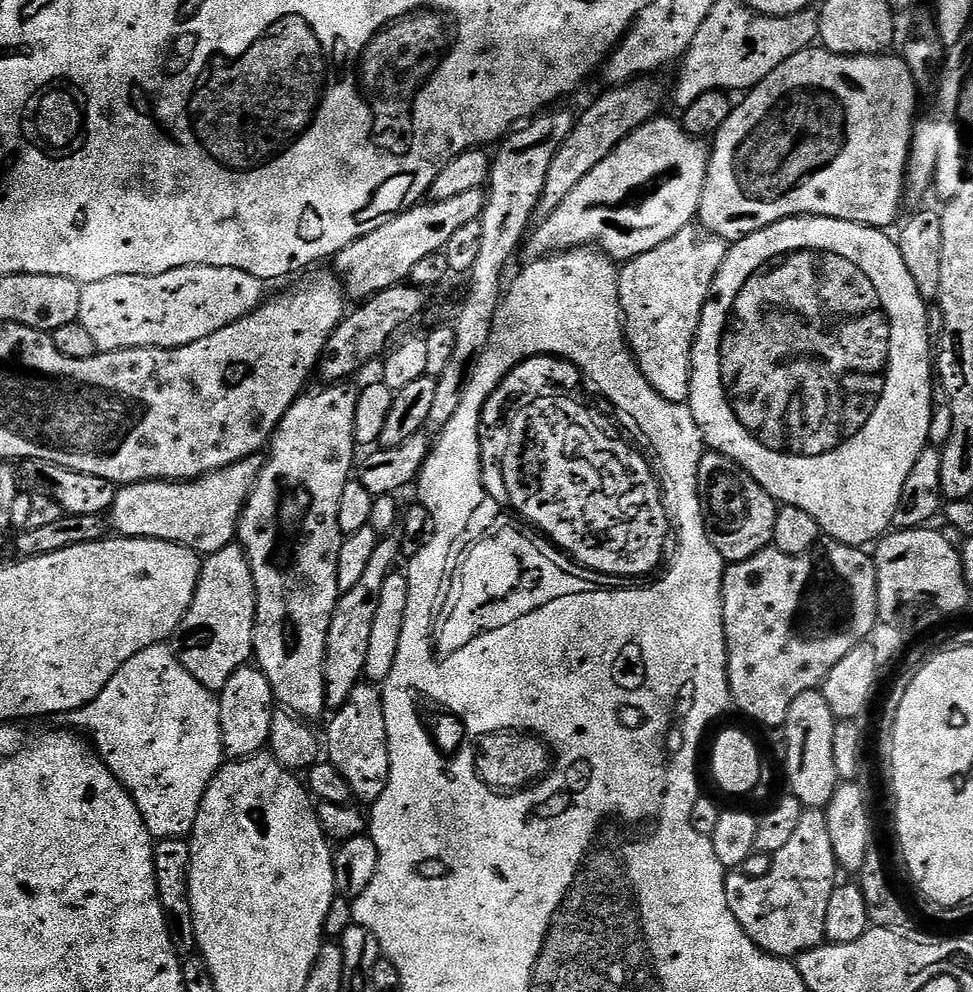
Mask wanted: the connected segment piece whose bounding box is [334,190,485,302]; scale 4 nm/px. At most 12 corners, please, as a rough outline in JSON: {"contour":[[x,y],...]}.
{"contour":[[485,193],[421,202],[334,257],[347,299],[405,283],[479,220]]}

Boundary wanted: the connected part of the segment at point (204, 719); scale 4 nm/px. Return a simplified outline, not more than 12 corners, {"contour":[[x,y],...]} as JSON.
{"contour":[[167,643],[78,719],[156,840],[226,760],[217,693]]}

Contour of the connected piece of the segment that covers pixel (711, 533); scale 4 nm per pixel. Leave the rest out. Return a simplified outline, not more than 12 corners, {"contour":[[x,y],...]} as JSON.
{"contour":[[730,458],[698,462],[714,550],[737,564],[772,544],[775,500]]}

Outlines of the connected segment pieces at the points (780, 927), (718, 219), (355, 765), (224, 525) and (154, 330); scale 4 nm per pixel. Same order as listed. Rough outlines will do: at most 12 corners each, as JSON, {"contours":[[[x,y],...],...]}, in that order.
{"contours":[[[805,810],[770,874],[725,875],[738,926],[764,952],[825,943],[838,865]],[[811,46],[711,137],[698,224],[891,229],[905,65]],[[354,686],[331,713],[326,760],[353,797],[374,802],[390,778],[381,689]],[[262,460],[117,487],[111,527],[197,554],[237,539]],[[234,267],[118,274],[81,287],[101,352],[177,348],[263,303]]]}

